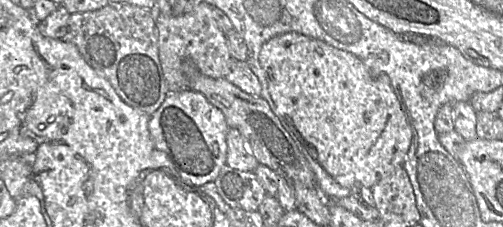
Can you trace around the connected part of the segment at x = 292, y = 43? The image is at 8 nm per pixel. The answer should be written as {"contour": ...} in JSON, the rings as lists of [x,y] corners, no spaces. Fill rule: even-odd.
{"contour":[[[294,32],[265,42],[259,53],[259,62],[266,72],[269,93],[284,128],[299,150],[306,149],[340,186],[350,189],[354,184],[361,184],[371,188],[397,167],[402,167],[413,132],[408,116],[386,75],[372,77],[363,61],[352,53]]]}

